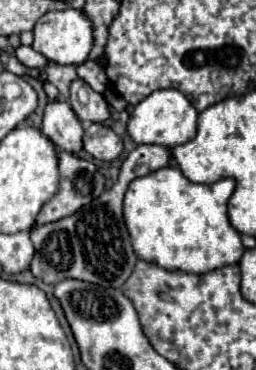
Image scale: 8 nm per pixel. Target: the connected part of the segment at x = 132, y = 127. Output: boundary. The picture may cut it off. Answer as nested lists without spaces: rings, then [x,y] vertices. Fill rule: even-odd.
[[[156,90],[132,110],[128,134],[136,144],[160,144],[166,148],[174,148],[178,144],[186,144],[196,136],[196,122],[198,112],[180,90]]]

